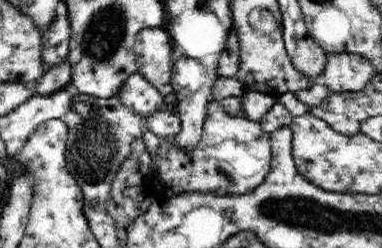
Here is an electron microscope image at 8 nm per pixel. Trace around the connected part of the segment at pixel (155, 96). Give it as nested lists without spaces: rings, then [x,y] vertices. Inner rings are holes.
[[[141,73],[131,75],[119,89],[121,102],[141,118],[165,109],[163,95]]]

